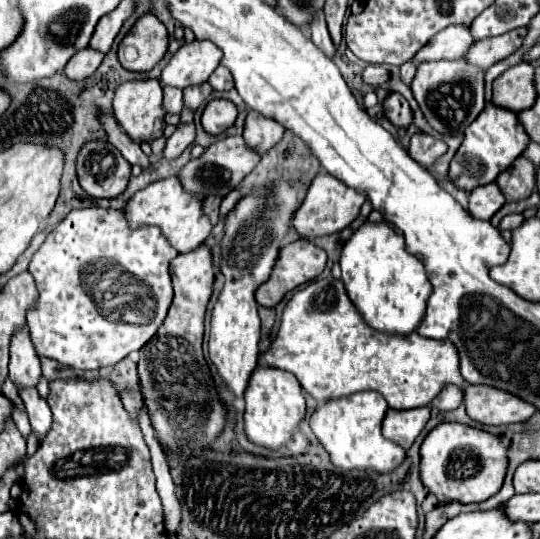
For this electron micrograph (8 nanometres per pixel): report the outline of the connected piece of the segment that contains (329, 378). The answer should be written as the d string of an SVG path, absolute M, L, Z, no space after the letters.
M332 277L312 281L292 295L292 299L284 309L280 331L272 341L270 349L260 355L260 363L294 373L302 389L308 391L318 403L374 389L384 395L388 407L392 409L416 409L428 405L442 391L444 385L448 383L464 385L464 379L460 375L458 349L454 347L452 341L424 339L416 331L408 335L396 335L372 329L350 301L344 283Z

